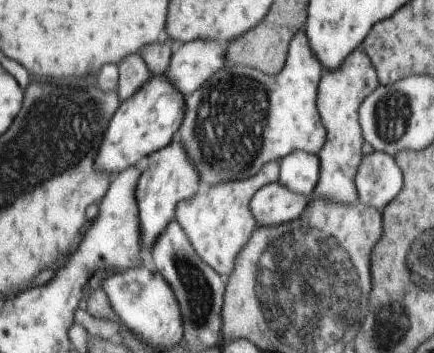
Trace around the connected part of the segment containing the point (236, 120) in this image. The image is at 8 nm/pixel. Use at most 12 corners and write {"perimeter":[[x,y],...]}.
{"perimeter":[[293,36],[276,75],[226,64],[174,141],[200,185],[321,151],[320,64]]}

